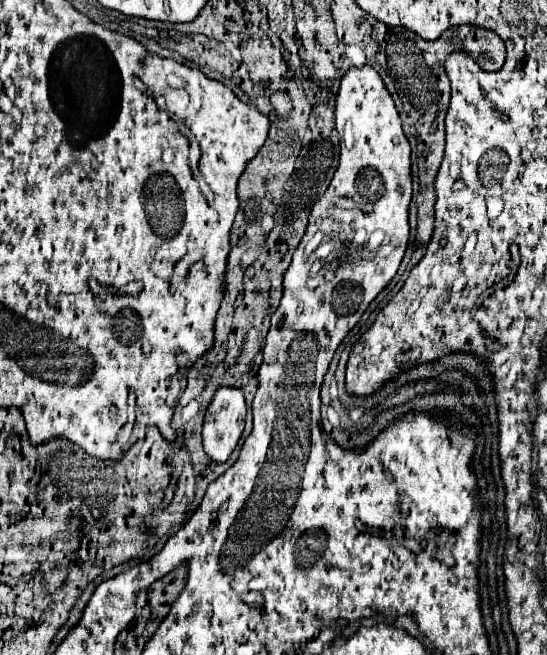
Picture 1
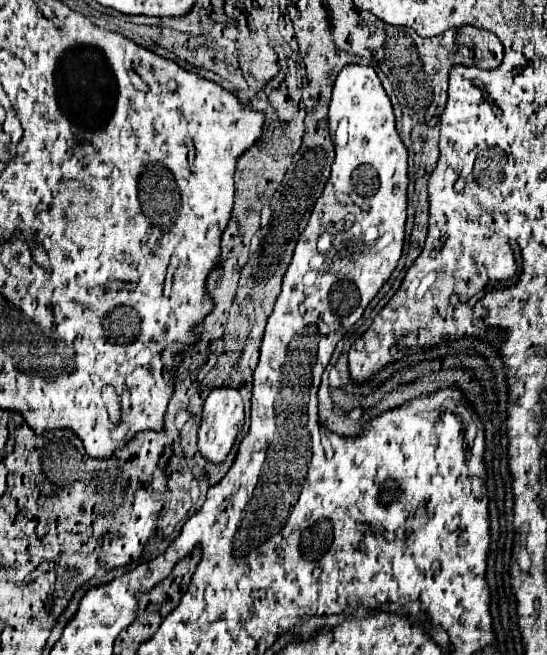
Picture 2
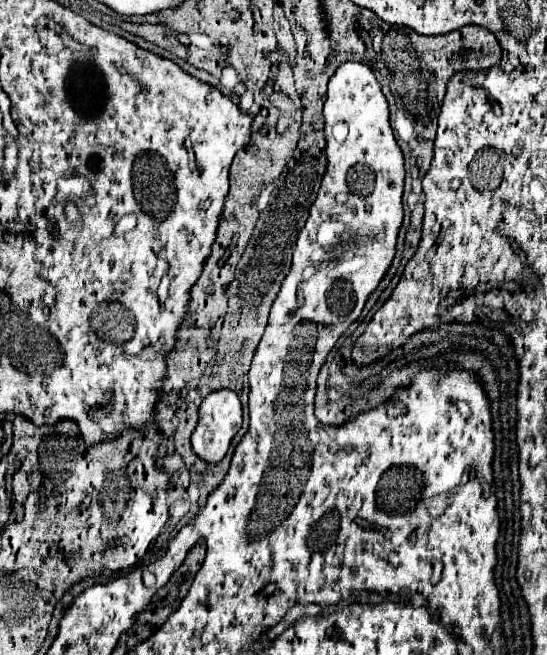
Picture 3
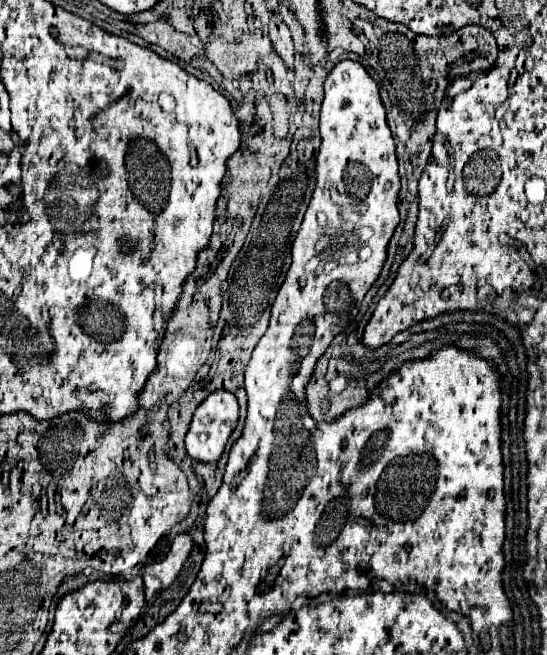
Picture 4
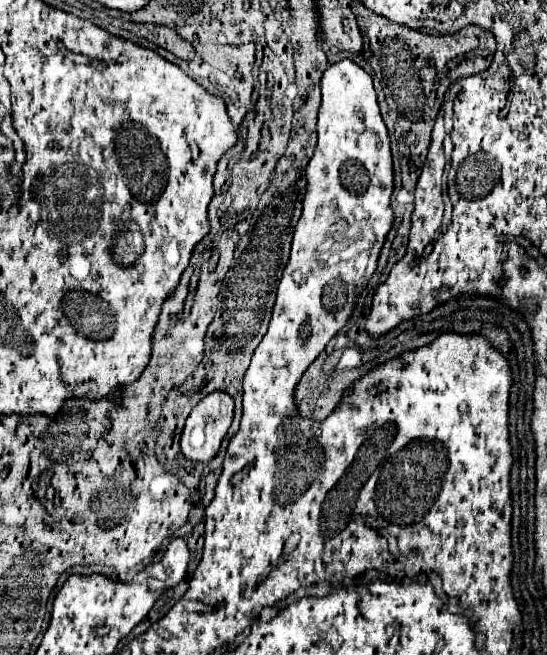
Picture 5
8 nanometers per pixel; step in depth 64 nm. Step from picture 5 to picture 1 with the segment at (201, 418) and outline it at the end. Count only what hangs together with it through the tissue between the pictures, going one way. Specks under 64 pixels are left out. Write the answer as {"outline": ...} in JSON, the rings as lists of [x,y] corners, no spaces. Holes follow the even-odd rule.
{"outline":[[[220,388],[204,418],[204,450],[214,462],[226,462],[234,452],[246,418],[244,394],[236,388]]]}

